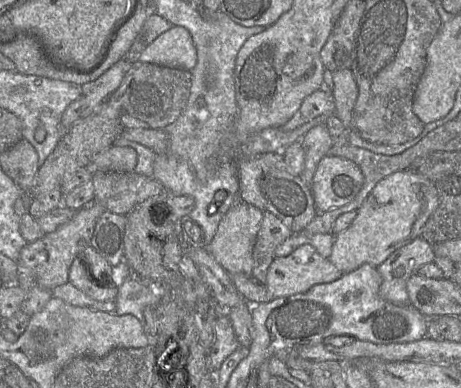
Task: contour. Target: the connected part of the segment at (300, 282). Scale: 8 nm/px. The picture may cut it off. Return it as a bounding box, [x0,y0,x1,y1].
[265,245,343,298]

